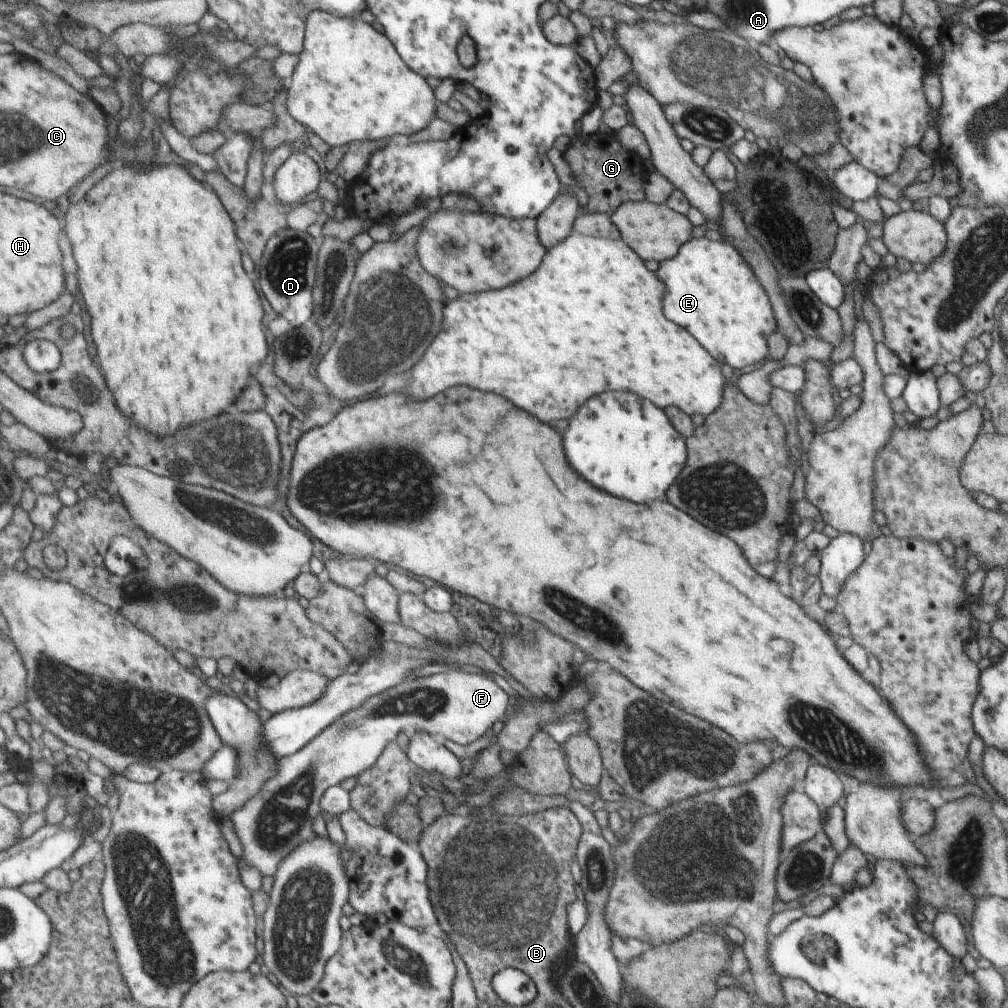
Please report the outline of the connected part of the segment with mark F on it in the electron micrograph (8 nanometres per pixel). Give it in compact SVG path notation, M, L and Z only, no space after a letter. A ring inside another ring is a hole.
M443 672L409 679L383 695L369 698L357 710L339 718L307 747L277 761L273 776L261 786L259 793L228 817L233 823L243 850L237 860L245 866L257 869L263 877L275 877L282 863L295 852L297 847L318 838L315 832L315 820L323 812L321 800L325 792L330 787L339 785L345 778L357 777L363 770L369 769L369 766L372 766L381 752L387 748L388 743L396 738L399 730L403 730L408 736L421 731L429 735L438 734L445 740L467 745L479 738L491 724L495 724L495 720L507 716L511 705L510 691L497 678L461 672Z

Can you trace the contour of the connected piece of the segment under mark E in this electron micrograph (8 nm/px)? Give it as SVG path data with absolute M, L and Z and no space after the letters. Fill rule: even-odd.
M691 238L680 247L675 257L659 261L654 274L664 284L665 314L669 314L677 326L685 326L685 330L689 330L689 334L697 338L697 343L721 365L727 364L732 369L741 370L755 362L765 361L765 338L775 326L771 302L767 302L768 296L759 288L749 266L743 264L741 256L731 244L727 244L727 240Z

